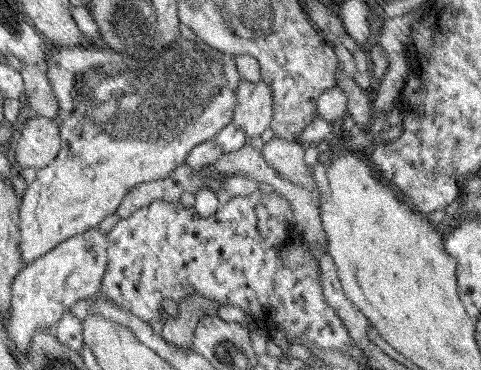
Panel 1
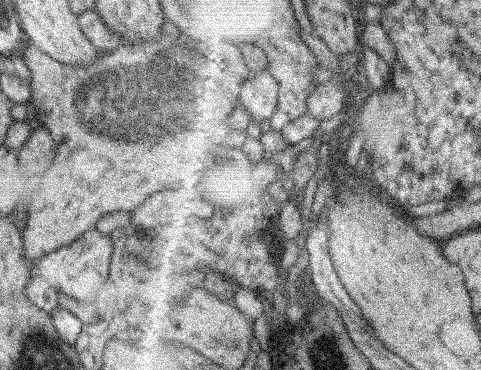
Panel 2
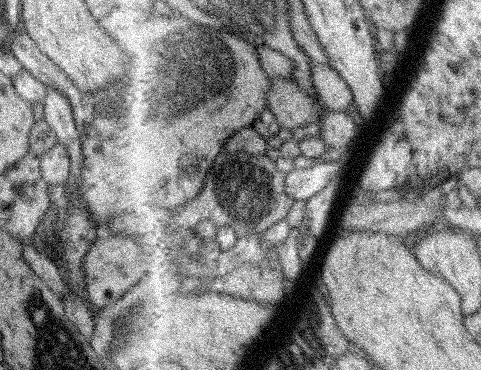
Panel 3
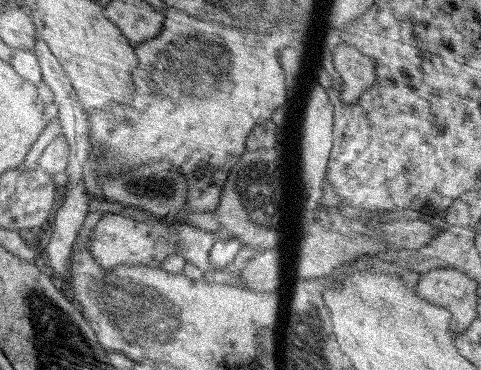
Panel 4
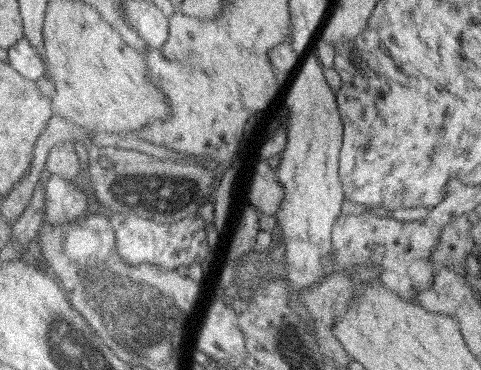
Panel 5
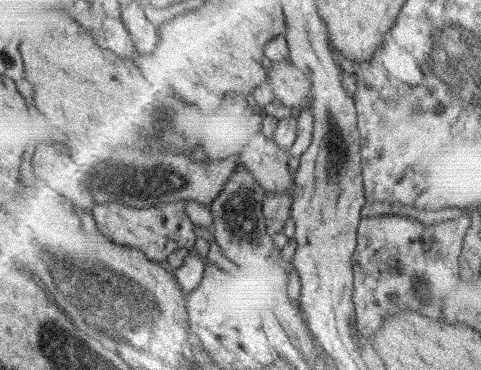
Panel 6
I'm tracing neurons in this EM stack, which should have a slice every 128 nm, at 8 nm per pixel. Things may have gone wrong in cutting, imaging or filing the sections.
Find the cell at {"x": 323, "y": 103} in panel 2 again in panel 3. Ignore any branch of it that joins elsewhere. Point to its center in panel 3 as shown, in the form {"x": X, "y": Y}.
{"x": 337, "y": 128}

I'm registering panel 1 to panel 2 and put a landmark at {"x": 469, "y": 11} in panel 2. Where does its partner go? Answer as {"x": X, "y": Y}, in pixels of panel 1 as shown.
{"x": 468, "y": 19}

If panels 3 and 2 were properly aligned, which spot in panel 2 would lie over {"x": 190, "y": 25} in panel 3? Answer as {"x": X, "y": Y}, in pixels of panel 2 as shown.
{"x": 182, "y": 35}

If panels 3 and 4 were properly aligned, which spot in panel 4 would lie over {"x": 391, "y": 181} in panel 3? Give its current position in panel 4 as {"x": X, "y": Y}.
{"x": 403, "y": 202}

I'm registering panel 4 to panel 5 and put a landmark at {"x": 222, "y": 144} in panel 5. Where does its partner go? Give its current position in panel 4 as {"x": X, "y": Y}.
{"x": 220, "y": 138}

